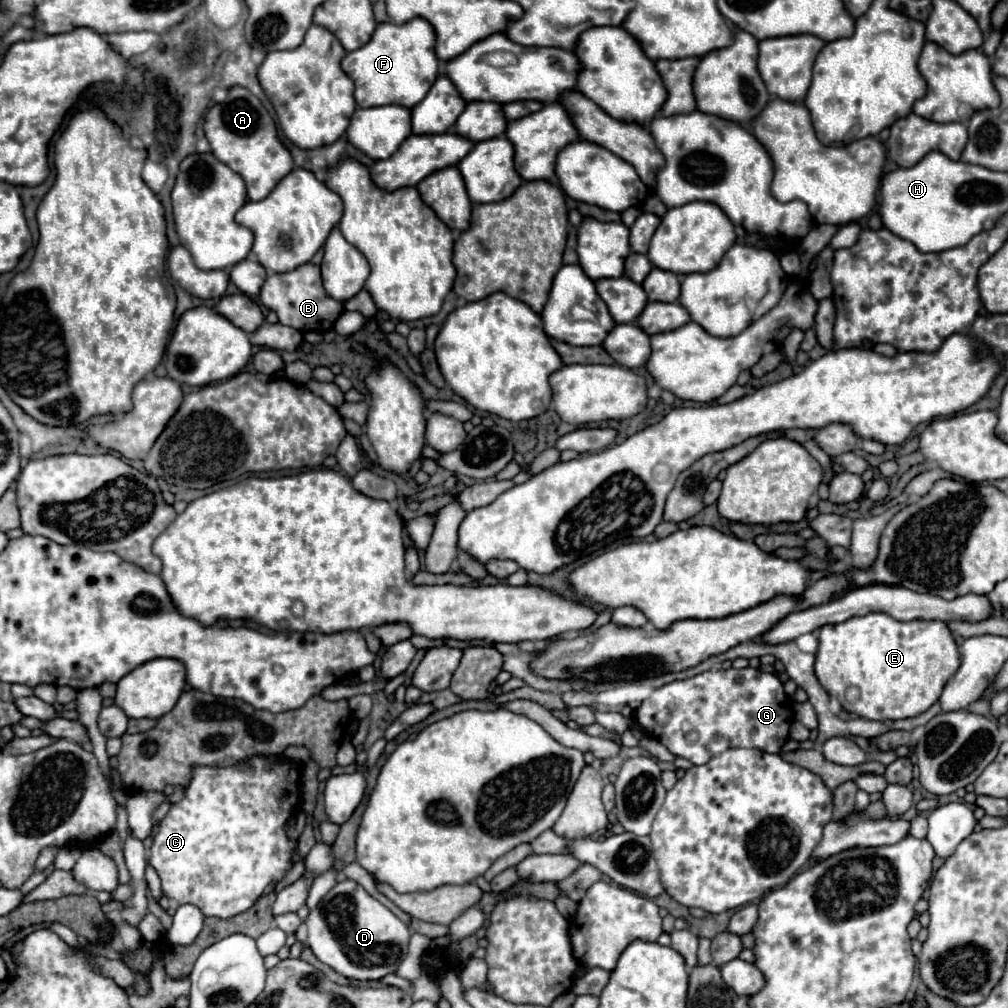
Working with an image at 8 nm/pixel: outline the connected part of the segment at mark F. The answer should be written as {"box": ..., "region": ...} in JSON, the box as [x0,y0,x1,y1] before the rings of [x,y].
{"box":[342,19,438,109],"region":[[[412,19],[410,23],[396,25],[396,23],[380,23],[372,35],[372,39],[356,49],[350,51],[342,61],[344,73],[354,81],[354,99],[358,107],[380,107],[380,105],[404,105],[412,109],[418,105],[426,91],[430,91],[434,79],[438,77],[438,57],[434,55],[434,27],[426,23],[426,19]]]}

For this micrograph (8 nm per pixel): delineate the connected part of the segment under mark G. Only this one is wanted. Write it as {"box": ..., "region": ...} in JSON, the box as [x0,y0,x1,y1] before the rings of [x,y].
{"box":[634,667,794,765],"region":[[[746,667],[704,671],[692,679],[668,683],[642,701],[634,719],[648,737],[658,739],[676,757],[704,765],[730,747],[780,753],[780,747],[788,741],[794,713],[792,701],[776,675]]]}

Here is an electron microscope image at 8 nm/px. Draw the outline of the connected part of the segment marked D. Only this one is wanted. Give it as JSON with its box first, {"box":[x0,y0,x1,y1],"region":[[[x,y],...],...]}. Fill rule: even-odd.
{"box":[306,879,410,979],"region":[[[350,879],[340,881],[328,891],[318,907],[310,911],[306,925],[306,943],[314,955],[348,979],[382,979],[388,973],[396,973],[398,965],[408,955],[410,929],[406,923],[402,923],[390,909],[386,909],[378,899],[368,895],[358,883]]]}

